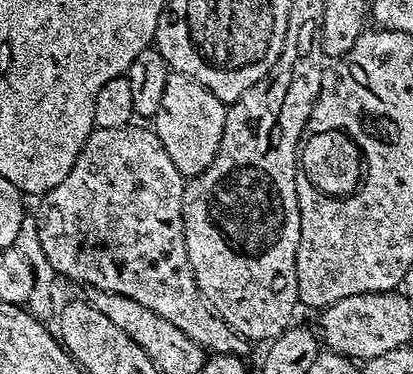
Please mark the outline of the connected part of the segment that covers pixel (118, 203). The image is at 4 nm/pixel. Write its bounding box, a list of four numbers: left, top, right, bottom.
[36,124,251,355]

